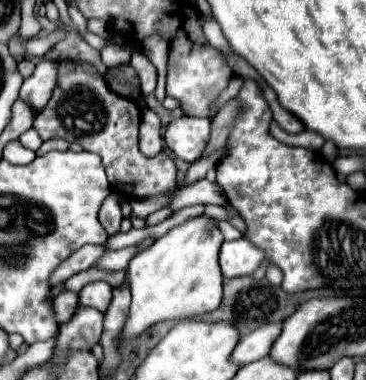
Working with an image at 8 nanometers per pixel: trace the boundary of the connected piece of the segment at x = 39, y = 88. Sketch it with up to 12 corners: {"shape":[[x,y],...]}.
{"shape":[[40,61],[24,79],[20,99],[36,115],[56,85],[56,61]]}

